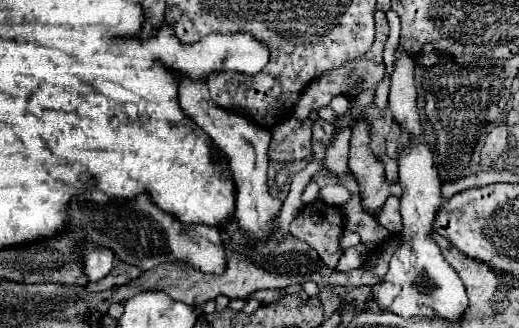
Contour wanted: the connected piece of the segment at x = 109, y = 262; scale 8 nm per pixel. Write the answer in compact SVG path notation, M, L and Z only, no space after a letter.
M84 244L84 276L90 282L98 282L108 276L108 272L118 264L116 254L110 248L100 248L98 244Z

